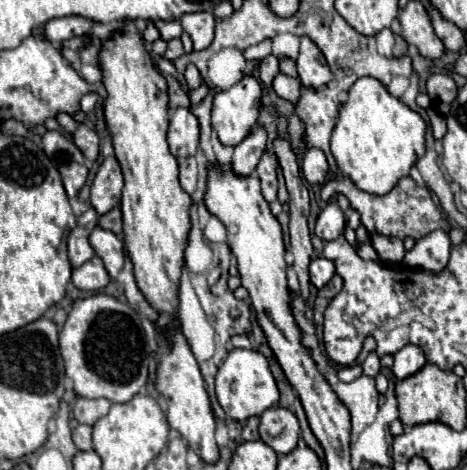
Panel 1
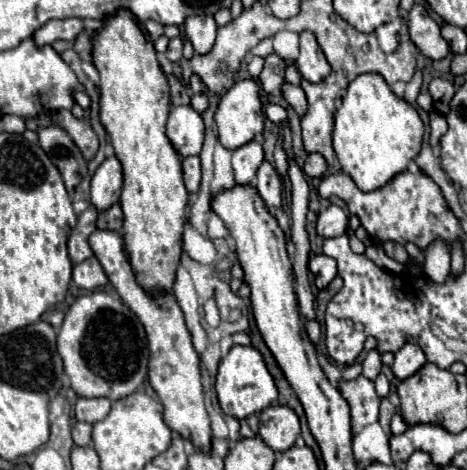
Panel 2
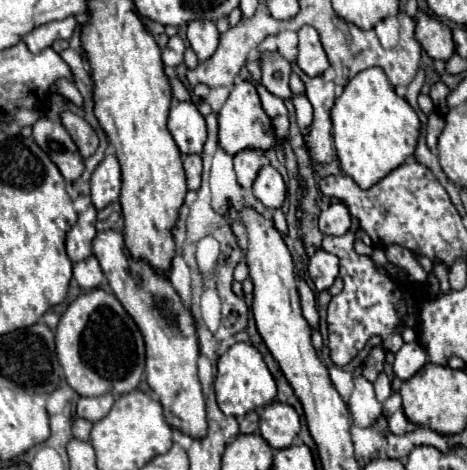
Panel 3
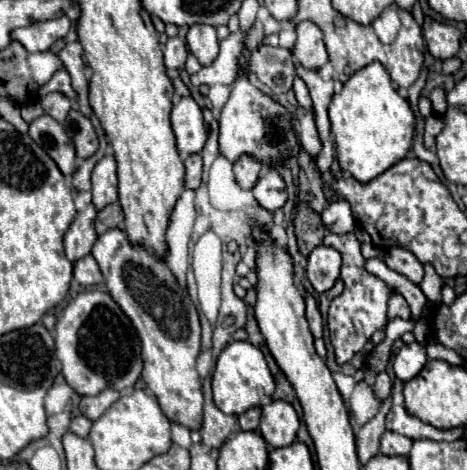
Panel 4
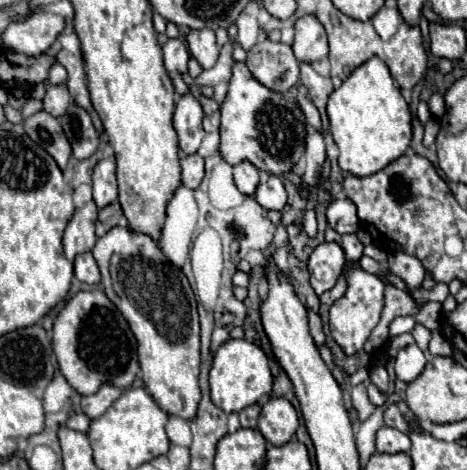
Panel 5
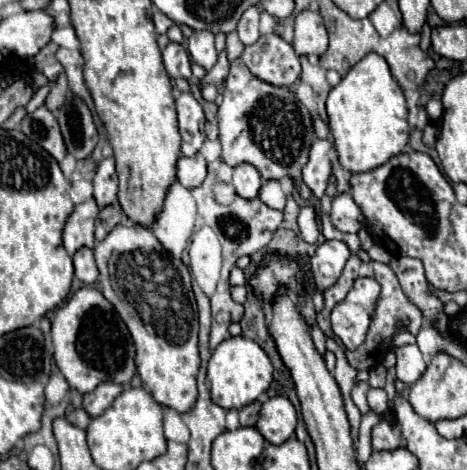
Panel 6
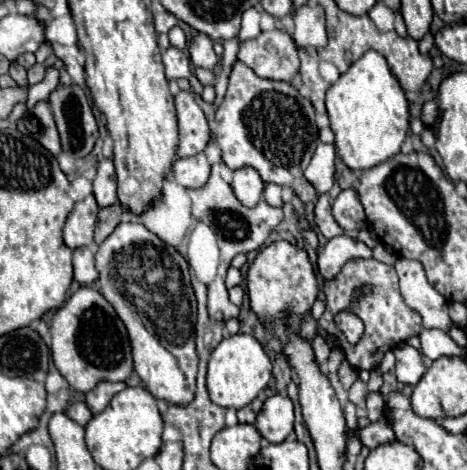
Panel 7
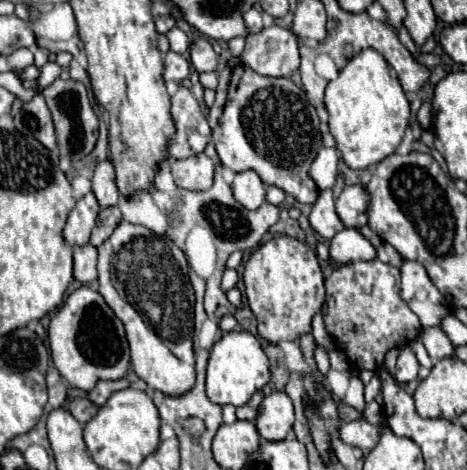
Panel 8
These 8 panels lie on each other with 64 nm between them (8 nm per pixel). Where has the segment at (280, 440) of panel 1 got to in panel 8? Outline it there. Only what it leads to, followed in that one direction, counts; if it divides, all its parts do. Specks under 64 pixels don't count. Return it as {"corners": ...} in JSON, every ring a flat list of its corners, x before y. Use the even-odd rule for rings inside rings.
{"corners":[[272,392,258,408,256,428,266,440,284,440,294,424,292,400,284,392]]}

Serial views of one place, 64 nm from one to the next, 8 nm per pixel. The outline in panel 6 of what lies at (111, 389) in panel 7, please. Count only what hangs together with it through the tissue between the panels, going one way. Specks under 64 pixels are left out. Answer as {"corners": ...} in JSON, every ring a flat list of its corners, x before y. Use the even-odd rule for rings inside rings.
{"corners":[[104,382,104,384,100,384,94,392,84,394,82,406,84,406,84,410,86,410,92,418,96,418,96,416,100,416,100,414,112,404,112,400,114,400,122,390,124,390,124,386,120,386,120,384]]}

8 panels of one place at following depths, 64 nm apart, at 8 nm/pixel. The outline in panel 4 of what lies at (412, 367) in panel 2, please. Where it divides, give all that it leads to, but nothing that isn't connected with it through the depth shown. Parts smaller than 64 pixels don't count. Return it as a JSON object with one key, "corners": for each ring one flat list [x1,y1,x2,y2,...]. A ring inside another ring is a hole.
{"corners":[[410,342,400,348,400,352,394,356,394,374,408,382,412,380,426,364,426,344]]}

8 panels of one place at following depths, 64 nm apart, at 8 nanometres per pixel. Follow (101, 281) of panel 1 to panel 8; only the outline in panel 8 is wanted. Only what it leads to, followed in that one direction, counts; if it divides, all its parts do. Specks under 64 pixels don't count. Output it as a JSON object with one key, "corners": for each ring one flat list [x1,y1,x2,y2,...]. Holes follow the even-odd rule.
{"corners":[[92,244,74,246,74,278,82,284,94,282,98,278,96,260,98,260,98,252]]}

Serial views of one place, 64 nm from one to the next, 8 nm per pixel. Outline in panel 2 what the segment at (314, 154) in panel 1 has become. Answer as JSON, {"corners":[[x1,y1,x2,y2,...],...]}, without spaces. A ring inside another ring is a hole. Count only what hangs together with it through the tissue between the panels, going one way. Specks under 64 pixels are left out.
{"corners":[[316,152,309,154,305,161,303,171,310,178,322,178,326,172,328,164,324,160,324,156,316,154]]}

